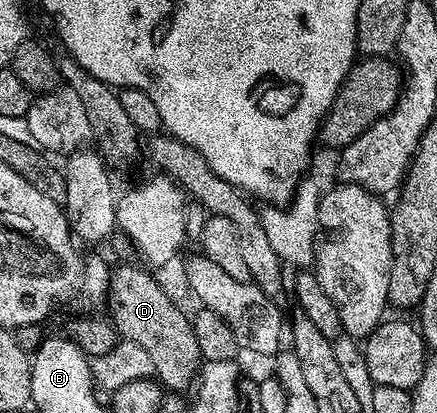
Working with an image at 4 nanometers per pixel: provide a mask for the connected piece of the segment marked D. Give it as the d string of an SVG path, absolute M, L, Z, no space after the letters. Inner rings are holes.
M119 263L109 273L105 302L105 309L111 312L107 312L109 320L120 338L138 343L147 352L155 368L155 377L164 390L190 390L201 368L191 317L183 314L171 302L170 295L159 286L157 278L150 277L145 270L135 265L127 264L131 263Z

